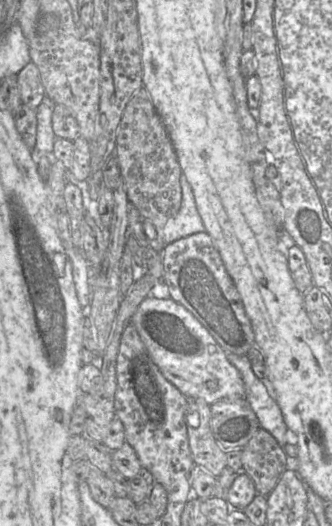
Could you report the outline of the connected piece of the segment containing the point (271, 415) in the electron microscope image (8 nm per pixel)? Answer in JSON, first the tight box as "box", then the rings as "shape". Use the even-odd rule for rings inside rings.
{"box":[227,353,288,449],"shape":[[[227,353],[227,358],[242,377],[245,399],[257,416],[260,427],[269,432],[284,449],[288,428],[271,388],[256,377],[247,356]]]}

